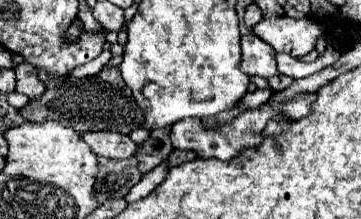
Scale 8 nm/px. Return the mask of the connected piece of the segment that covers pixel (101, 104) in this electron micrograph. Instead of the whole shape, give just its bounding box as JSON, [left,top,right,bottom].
[20,56,144,134]

